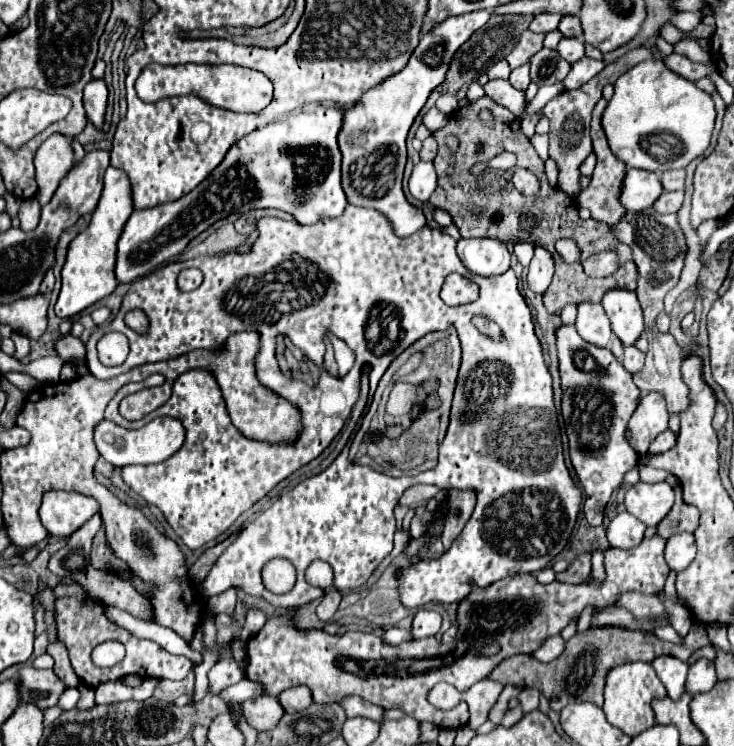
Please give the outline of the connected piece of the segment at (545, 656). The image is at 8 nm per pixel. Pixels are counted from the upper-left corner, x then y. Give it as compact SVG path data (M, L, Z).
M552 636L532 656L536 660L540 660L540 662L552 662L552 660L556 660L560 656L562 650L564 650L564 640L560 636Z

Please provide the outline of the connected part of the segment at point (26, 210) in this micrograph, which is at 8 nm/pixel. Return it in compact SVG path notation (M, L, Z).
M26 198L26 200L20 204L18 218L20 218L20 228L22 228L24 232L36 230L38 220L40 220L40 204L38 204L38 200L36 200L36 198Z

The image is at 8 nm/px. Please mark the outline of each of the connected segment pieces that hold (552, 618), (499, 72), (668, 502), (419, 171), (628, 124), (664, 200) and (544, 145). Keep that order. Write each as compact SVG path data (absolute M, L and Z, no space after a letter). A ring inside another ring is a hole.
M652 536L644 538L632 549L611 547L604 553L606 578L602 582L594 580L590 574L580 584L566 584L558 580L540 584L532 574L516 574L486 588L474 586L472 592L458 604L458 640L452 644L436 644L434 638L428 638L388 646L374 634L350 632L336 636L316 628L298 628L298 608L288 608L282 616L270 616L264 628L246 643L246 677L260 682L270 696L278 696L286 688L306 684L314 700L320 704L338 702L346 694L358 694L360 698L386 710L398 708L418 722L432 722L438 728L460 728L469 720L468 704L460 702L452 710L436 710L426 700L426 692L434 684L448 682L454 684L458 692L466 692L472 684L484 680L500 660L512 654L532 654L548 636L560 634L572 620L578 620L586 606L602 612L616 606L620 594L628 590L656 596L664 590L664 582L670 574L664 560L664 544L664 538ZM492 642L498 642L500 652L482 656L480 646Z
M500 60L500 62L496 62L486 74L488 74L490 80L494 80L494 78L504 78L504 80L506 80L506 78L510 76L510 66L508 66L506 60Z
M638 482L626 492L626 510L646 526L656 526L672 508L674 492L666 482Z
M418 162L414 166L412 176L410 176L410 182L408 182L408 188L410 188L410 194L416 200L428 202L430 194L436 188L436 172L434 172L432 162Z
M644 60L624 72L614 84L614 96L602 114L602 128L608 138L612 154L622 160L628 168L642 168L662 174L672 168L686 168L694 158L698 158L708 146L714 130L714 102L712 98L694 86L694 82L672 74L662 60Z
M662 192L652 208L660 214L672 214L682 206L682 200L684 200L684 192Z
M534 134L534 136L530 138L530 142L532 142L534 150L538 152L538 156L540 156L542 160L548 160L548 134L544 134L544 136Z

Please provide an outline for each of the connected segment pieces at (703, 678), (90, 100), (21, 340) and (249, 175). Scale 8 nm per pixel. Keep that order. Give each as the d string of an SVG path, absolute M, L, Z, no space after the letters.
M706 658L696 660L690 670L688 670L688 678L686 678L686 692L688 694L704 694L710 692L716 684L716 670L714 664Z
M90 80L84 88L84 108L88 118L100 128L104 122L104 112L106 112L106 98L108 90L104 80Z
M12 334L12 340L14 340L14 344L16 344L16 354L14 354L14 358L22 360L22 358L30 352L30 340L28 340L26 336L22 336L22 334Z
M318 106L312 112L290 114L278 122L266 124L240 138L216 170L184 198L134 212L126 222L116 252L118 282L134 282L152 268L180 254L186 244L214 222L254 208L280 208L302 224L320 218L340 216L346 208L346 196L340 184L342 154L338 134L342 130L344 110Z

